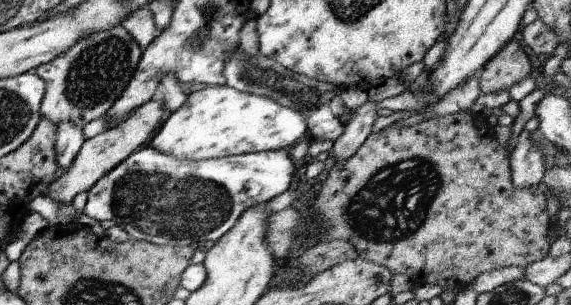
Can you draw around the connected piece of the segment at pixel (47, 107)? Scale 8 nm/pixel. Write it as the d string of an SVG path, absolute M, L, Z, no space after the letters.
M120 24L77 38L67 52L33 70L44 83L44 96L39 108L41 118L55 125L73 122L81 127L101 118L123 94L141 54L141 47Z

